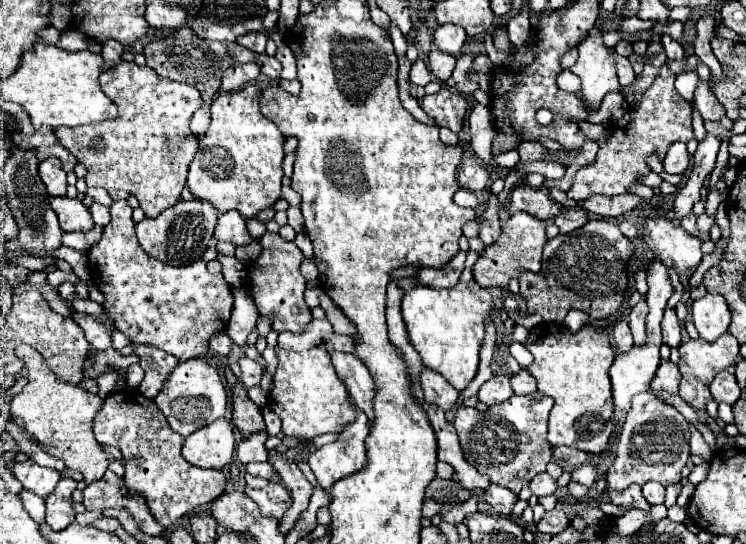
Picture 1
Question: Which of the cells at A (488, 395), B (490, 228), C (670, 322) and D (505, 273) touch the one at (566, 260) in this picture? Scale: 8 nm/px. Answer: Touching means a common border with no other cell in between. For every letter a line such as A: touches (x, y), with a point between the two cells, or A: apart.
A: apart
B: apart
C: apart
D: touches (540, 263)

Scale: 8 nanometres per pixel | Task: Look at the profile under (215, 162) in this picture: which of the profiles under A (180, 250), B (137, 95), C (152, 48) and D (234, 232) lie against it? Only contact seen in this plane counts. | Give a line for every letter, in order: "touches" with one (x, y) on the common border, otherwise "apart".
A: touches (209, 204)
B: touches (191, 161)
C: touches (210, 114)
D: touches (237, 212)

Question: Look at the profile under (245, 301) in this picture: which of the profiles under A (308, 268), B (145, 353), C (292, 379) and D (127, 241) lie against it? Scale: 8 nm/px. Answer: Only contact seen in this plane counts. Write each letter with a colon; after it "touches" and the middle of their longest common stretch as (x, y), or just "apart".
A: apart
B: apart
C: apart
D: touches (231, 307)

